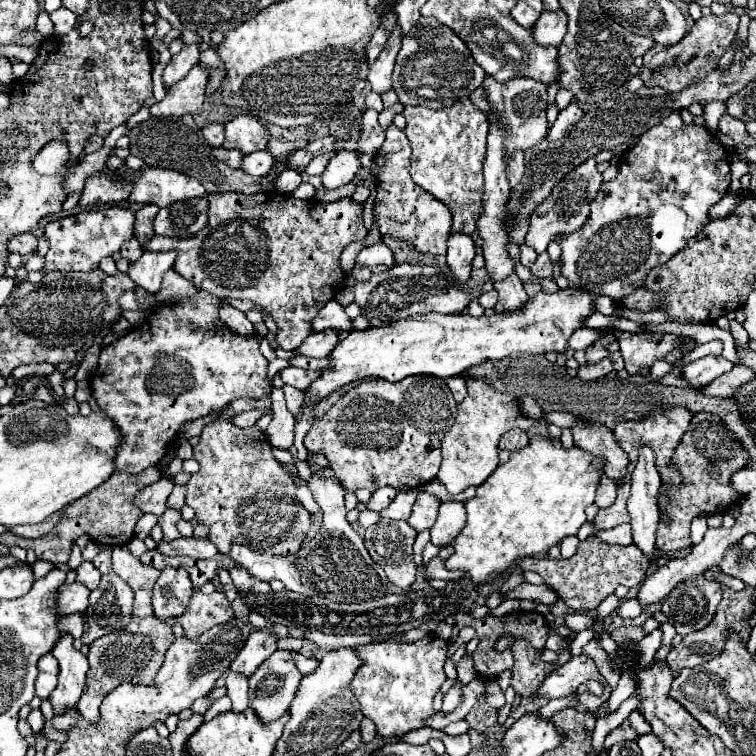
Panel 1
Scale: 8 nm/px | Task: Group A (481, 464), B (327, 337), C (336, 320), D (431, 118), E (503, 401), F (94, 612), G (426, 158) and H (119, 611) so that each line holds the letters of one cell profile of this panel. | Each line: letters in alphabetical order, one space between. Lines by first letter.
A E
B
C
D G
F H

